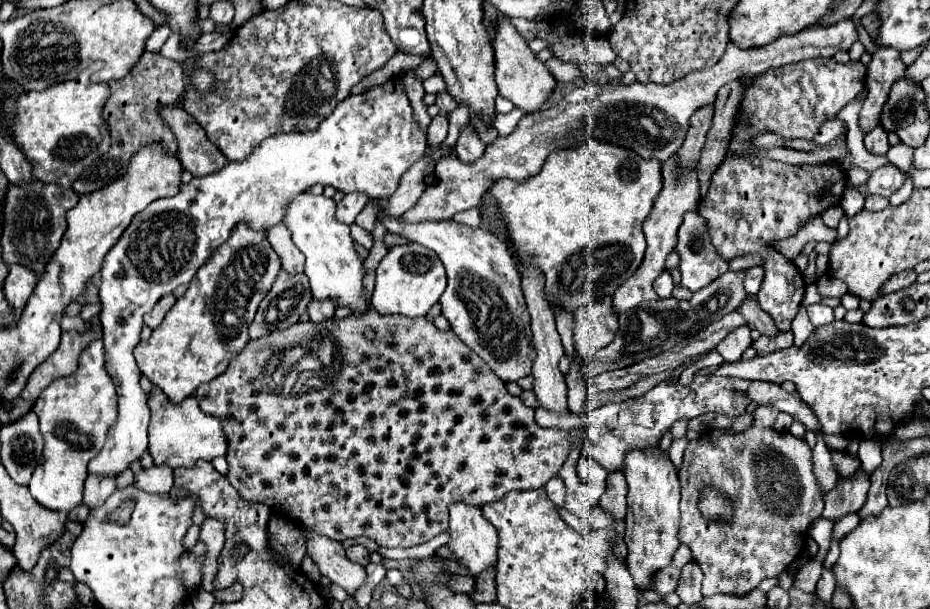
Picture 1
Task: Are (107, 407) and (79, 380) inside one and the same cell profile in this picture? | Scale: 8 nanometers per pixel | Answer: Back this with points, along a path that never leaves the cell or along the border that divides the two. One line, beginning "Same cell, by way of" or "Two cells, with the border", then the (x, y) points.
Same cell, by way of (103, 404), (92, 408)

